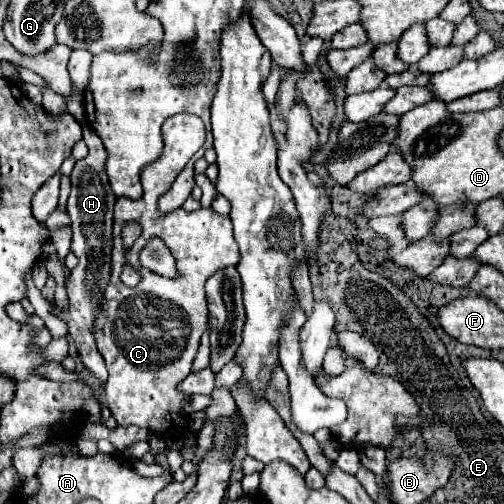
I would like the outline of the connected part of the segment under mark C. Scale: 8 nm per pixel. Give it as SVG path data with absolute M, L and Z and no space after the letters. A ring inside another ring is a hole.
M118 197L114 207L112 271L102 305L106 323L102 329L102 339L98 339L98 351L110 373L106 381L106 403L118 425L136 425L150 429L156 435L174 435L188 425L188 417L182 415L186 397L178 393L176 385L190 375L200 337L208 327L204 283L220 267L236 263L238 245L232 235L230 217L218 215L212 207L160 213L156 199L142 197L134 201L128 197ZM128 221L142 225L142 237L130 249L130 265L142 273L138 287L126 287L120 281L122 265L126 261L120 233ZM154 237L160 237L176 258L176 279L164 279L140 265L138 253L146 241L152 241ZM154 419L160 419L162 427L154 427Z

